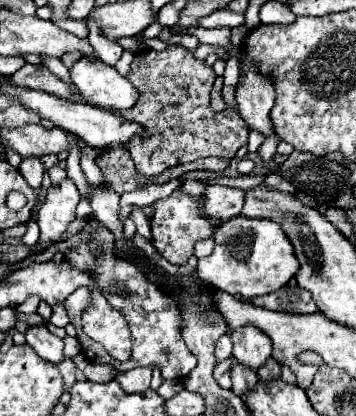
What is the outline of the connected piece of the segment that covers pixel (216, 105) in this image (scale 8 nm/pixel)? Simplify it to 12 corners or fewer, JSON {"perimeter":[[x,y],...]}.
{"perimeter":[[218,76],[212,89],[211,108],[221,112],[227,108],[222,97],[223,76]]}

